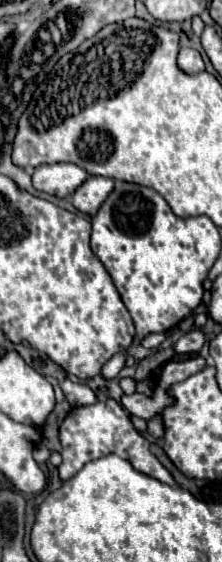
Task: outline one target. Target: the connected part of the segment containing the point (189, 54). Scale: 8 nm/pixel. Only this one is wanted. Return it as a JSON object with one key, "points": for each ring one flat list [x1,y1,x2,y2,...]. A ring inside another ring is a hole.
{"points":[[182,47,182,49,180,49,178,65,180,65,180,69,186,71,186,73,200,73,200,71,204,71,202,55,200,55,196,49,190,49,190,47]]}

